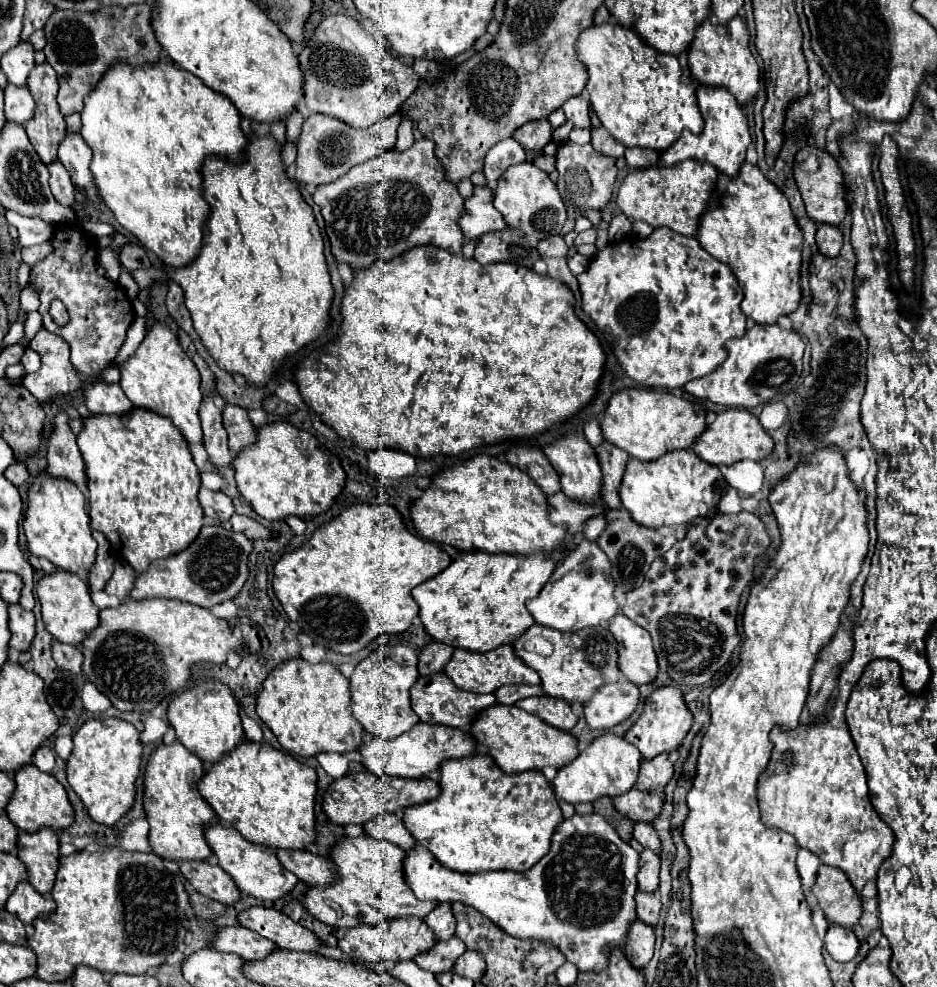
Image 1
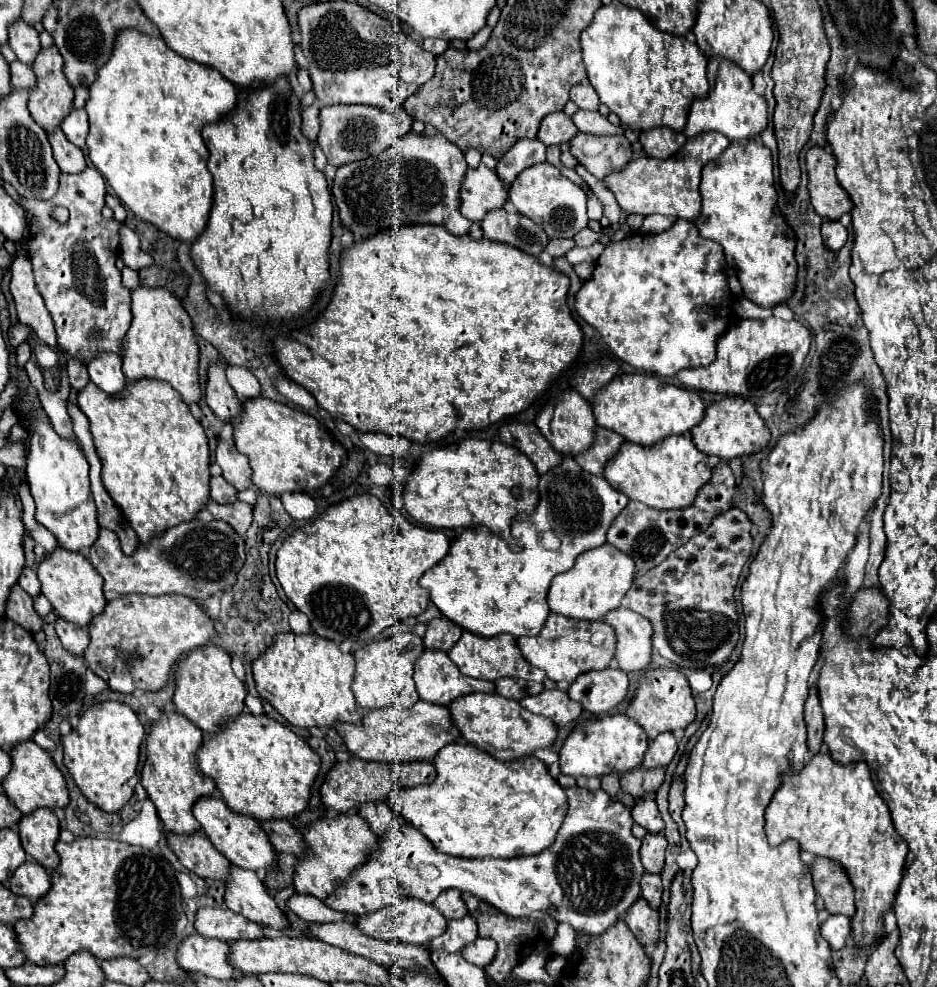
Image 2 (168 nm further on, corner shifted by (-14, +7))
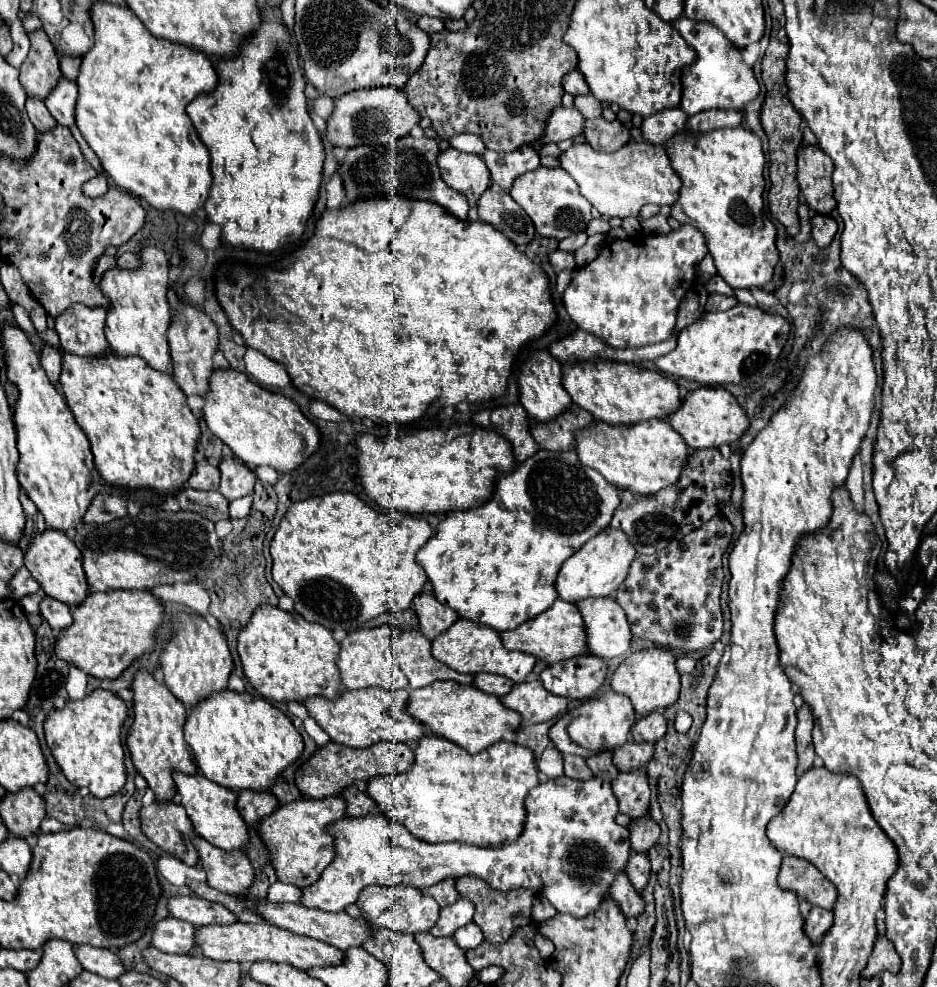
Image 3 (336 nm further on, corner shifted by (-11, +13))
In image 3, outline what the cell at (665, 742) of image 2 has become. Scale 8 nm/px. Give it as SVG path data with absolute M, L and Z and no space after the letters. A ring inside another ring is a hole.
M650 711L648 715L636 719L630 733L632 733L634 741L654 743L656 739L664 737L664 733L666 733L666 717L660 711Z

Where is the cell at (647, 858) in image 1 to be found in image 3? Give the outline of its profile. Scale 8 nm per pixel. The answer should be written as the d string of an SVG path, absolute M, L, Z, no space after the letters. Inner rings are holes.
M650 815L632 819L628 825L628 831L630 831L632 849L636 849L638 853L648 853L648 849L656 845L660 835L660 827Z

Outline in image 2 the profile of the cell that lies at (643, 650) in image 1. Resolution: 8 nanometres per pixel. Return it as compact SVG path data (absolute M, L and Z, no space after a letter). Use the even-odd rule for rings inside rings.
M619 607L607 613L605 623L611 623L611 627L615 627L619 639L619 647L615 655L619 667L623 671L645 671L653 657L651 621L627 607Z

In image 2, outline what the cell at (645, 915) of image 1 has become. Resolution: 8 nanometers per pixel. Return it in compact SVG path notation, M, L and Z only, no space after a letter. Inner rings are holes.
M645 873L641 879L641 897L651 905L651 909L659 909L663 897L663 885L659 875Z

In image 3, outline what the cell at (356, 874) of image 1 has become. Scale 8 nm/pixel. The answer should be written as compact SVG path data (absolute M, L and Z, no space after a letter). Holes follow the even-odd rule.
M324 797L324 799L298 799L286 805L280 805L272 815L264 817L256 831L270 853L272 867L276 871L278 881L292 883L300 889L318 881L320 873L332 863L334 845L332 837L326 831L328 825L344 817L346 803L342 797Z

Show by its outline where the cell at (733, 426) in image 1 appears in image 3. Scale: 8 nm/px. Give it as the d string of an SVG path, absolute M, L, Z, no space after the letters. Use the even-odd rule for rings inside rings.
M698 387L694 391L688 391L682 397L680 409L668 415L666 421L676 433L680 433L690 449L710 449L720 447L722 443L732 443L740 439L742 433L748 429L748 417L744 409L724 387Z

